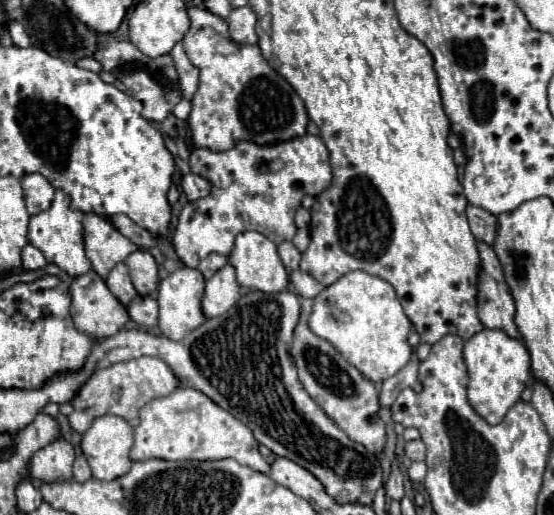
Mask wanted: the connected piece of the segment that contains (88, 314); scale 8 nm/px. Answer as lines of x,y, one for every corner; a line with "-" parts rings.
89,269
83,275
77,275
69,289
71,289
71,297
73,297
71,317
73,317
75,327
81,333
87,333
93,339
105,339
105,337
119,333
123,329
123,325
129,321
127,307
123,303
119,303
119,299
107,289
105,281
93,269

